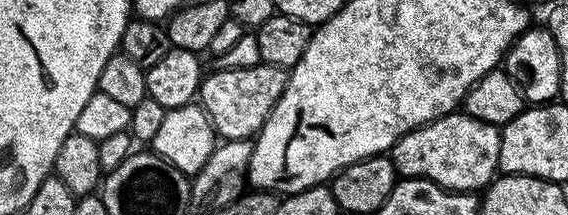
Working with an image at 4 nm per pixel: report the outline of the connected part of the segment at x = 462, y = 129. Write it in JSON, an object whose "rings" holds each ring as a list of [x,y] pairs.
{"rings":[[[455,111],[447,117],[437,117],[419,129],[406,133],[390,150],[388,156],[394,162],[394,170],[399,178],[422,177],[425,181],[436,183],[442,189],[451,191],[482,191],[494,180],[499,172],[498,156],[500,155],[500,129],[480,119],[470,117],[464,111]]]}

